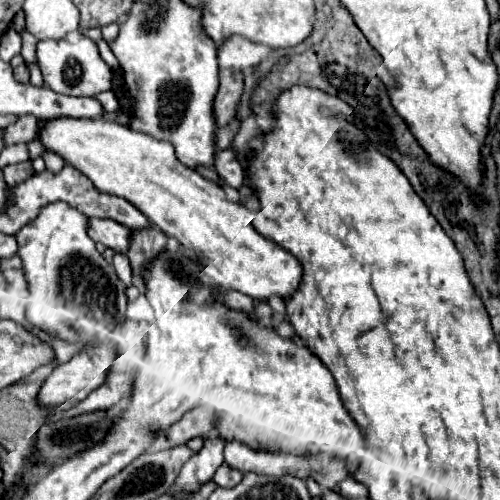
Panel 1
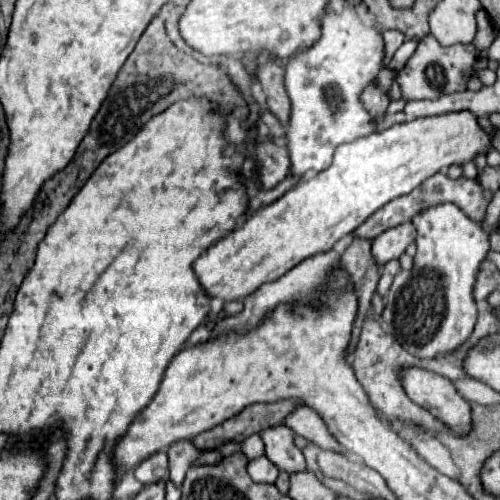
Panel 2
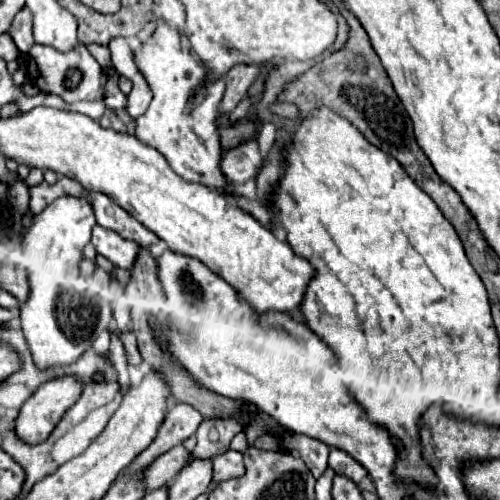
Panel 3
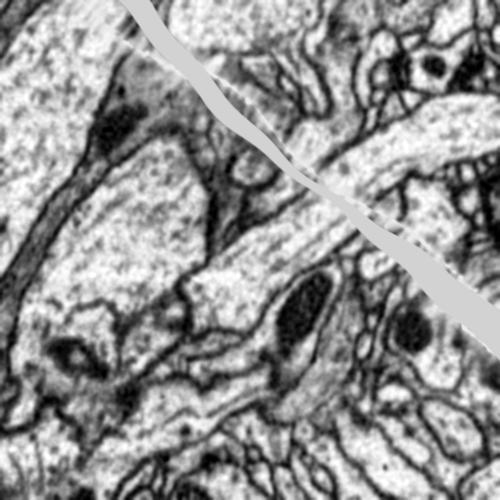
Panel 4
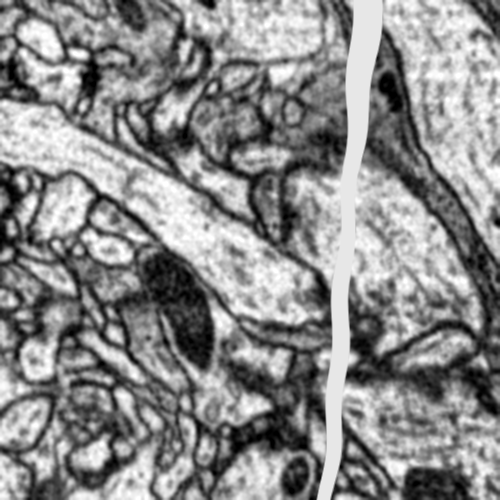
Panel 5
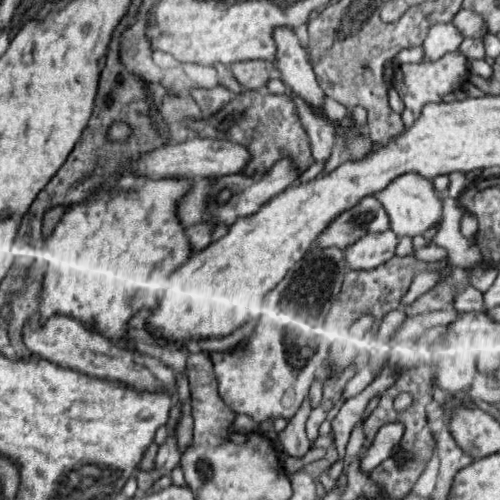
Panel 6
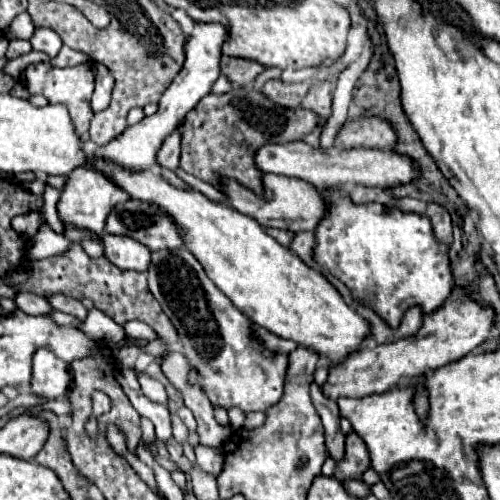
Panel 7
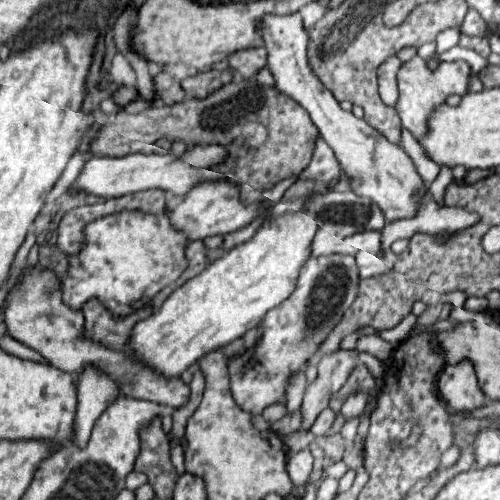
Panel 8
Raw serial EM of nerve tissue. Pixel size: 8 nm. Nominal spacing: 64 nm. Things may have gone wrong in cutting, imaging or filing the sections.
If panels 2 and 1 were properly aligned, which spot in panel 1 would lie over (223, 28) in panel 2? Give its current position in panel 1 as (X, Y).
(287, 25)

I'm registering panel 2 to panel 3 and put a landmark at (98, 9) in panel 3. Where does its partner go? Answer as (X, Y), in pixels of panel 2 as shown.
(405, 8)

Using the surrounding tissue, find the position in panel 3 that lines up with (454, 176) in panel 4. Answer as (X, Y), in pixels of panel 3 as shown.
(49, 186)

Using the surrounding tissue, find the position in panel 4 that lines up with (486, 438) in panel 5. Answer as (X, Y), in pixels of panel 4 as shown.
(25, 449)

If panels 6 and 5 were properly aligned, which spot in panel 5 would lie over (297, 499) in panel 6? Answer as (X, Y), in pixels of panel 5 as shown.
(204, 497)

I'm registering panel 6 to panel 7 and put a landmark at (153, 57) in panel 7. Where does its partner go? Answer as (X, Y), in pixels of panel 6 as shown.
(339, 56)

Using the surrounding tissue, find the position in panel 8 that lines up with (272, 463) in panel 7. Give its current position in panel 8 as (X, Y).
(236, 467)

